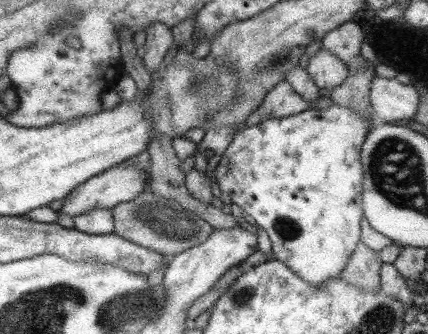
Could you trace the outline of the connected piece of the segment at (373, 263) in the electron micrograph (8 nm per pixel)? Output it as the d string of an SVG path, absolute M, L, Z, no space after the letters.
M360 241L352 253L348 264L340 274L342 281L348 282L358 290L376 292L381 289L380 267L382 259L379 253L370 250Z

